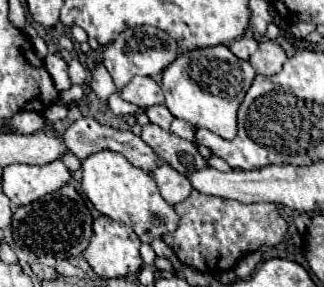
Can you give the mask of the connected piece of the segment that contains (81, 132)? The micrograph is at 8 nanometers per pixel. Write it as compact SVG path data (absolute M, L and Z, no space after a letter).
M82 117L82 119L74 121L64 131L64 141L68 145L68 151L72 151L80 159L84 159L96 151L110 149L110 151L122 153L132 165L136 165L144 171L152 171L154 167L162 165L162 161L156 157L156 153L132 131L104 127L90 117Z

